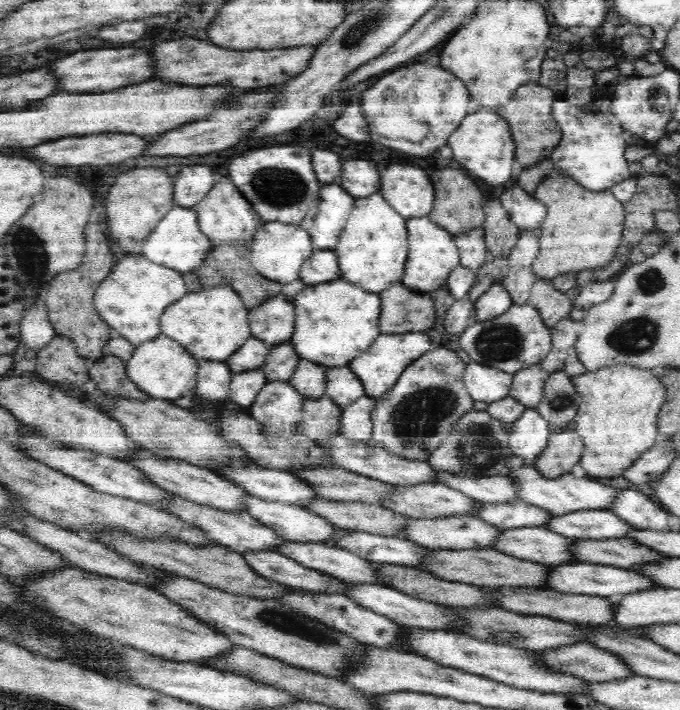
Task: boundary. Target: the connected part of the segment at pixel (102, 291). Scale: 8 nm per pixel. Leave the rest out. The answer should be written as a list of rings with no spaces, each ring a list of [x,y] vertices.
[[[132,253],[128,256],[125,255],[122,260],[115,263],[115,267],[97,288],[93,300],[96,312],[107,321],[111,330],[116,335],[122,335],[122,337],[127,338],[136,347],[144,341],[152,340],[153,337],[161,333],[159,320],[164,309],[176,299],[184,296],[185,293],[186,284],[181,272],[156,264],[145,258],[142,253]]]

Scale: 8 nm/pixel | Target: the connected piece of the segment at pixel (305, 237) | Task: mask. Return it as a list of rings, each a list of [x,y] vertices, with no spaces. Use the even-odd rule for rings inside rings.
[[[283,221],[264,222],[253,236],[249,247],[251,251],[249,261],[253,268],[266,278],[277,280],[283,284],[299,278],[303,263],[316,251],[307,229]]]

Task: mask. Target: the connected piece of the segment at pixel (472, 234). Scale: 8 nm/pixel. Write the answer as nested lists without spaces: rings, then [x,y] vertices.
[[[482,226],[455,235],[456,247],[459,249],[459,264],[471,269],[480,268],[487,262],[488,251],[484,242]]]

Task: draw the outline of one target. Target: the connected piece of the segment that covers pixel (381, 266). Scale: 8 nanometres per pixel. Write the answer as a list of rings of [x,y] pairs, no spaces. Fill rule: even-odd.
[[[380,192],[364,198],[357,197],[334,249],[341,278],[360,285],[368,292],[382,292],[400,283],[409,251],[406,218],[400,216]]]

